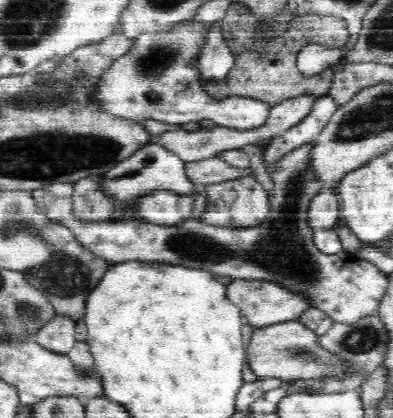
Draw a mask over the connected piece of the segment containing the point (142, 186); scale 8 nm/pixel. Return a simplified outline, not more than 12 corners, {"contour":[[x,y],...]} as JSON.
{"contour":[[152,143],[104,172],[106,196],[128,201],[195,184],[185,162]]}

